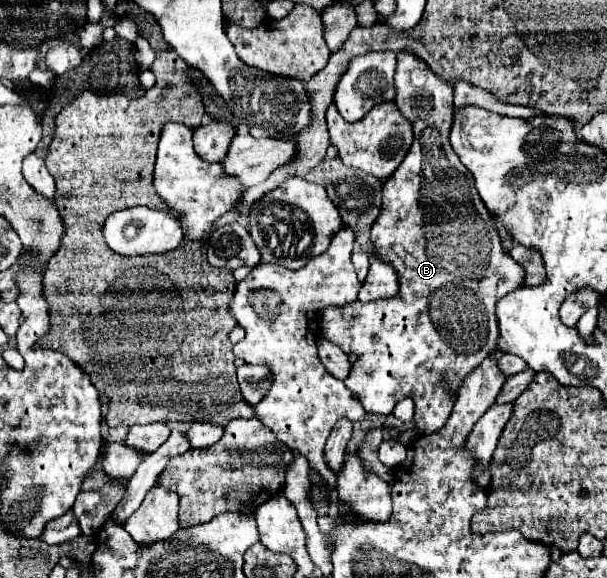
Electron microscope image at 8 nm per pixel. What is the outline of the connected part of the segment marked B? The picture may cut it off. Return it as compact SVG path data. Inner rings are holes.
M398 53L394 85L396 107L412 123L414 141L400 167L382 187L382 209L372 225L370 241L374 245L372 253L392 263L398 271L400 293L392 299L370 303L354 301L348 305L322 309L320 333L344 353L358 355L344 383L360 399L368 413L390 415L396 401L410 395L416 401L416 431L428 435L438 431L452 411L450 391L442 387L440 377L446 373L452 381L452 389L456 389L464 375L478 367L482 359L496 349L494 343L500 337L500 331L494 305L500 297L522 285L524 271L508 253L502 253L502 241L498 241L498 231L494 229L490 213L474 187L474 179L450 147L448 133L454 113L452 85L434 75L424 61L408 53ZM464 201L468 201L466 215L456 215L452 207ZM418 365L426 365L426 371L420 369L422 373L414 373Z

